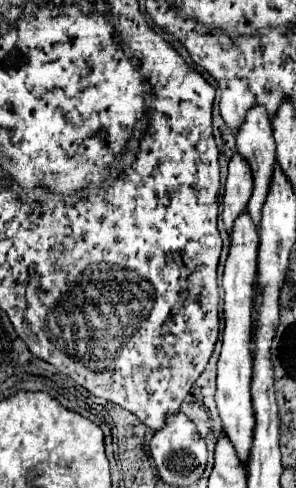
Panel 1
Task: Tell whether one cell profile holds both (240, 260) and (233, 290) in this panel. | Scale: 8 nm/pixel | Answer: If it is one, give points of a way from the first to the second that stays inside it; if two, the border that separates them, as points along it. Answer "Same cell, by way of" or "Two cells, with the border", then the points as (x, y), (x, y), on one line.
Same cell, by way of (235, 290)

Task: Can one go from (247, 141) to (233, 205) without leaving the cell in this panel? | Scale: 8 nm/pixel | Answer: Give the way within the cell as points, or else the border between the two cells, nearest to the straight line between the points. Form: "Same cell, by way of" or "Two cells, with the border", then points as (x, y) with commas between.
Two cells, with the border (237, 153), (249, 165), (249, 171), (252, 171), (253, 176), (253, 192), (245, 211)

